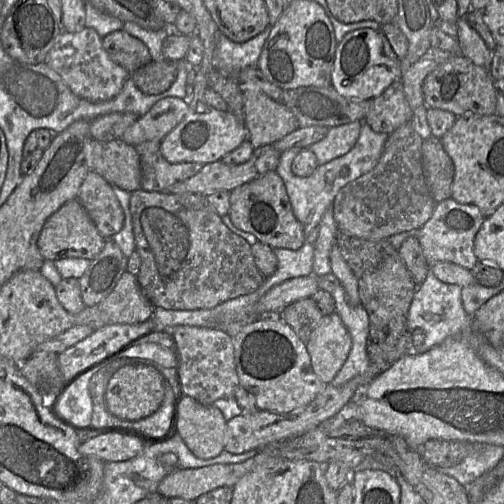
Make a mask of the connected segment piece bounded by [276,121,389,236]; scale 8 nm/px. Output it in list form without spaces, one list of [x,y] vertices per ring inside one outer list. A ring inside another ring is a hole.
[[[362,121],[361,132],[354,147],[345,155],[319,165],[314,173],[307,177],[296,176],[292,172],[292,162],[296,155],[303,149],[291,148],[280,155],[276,172],[282,178],[292,206],[293,213],[302,224],[306,236],[317,225],[332,205],[335,195],[348,183],[371,171],[377,164],[389,134],[377,133]]]

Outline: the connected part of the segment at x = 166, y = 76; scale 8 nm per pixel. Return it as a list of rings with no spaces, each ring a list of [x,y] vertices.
[[[151,61],[130,74],[137,88],[144,94],[156,95],[168,90],[177,76],[178,62]]]

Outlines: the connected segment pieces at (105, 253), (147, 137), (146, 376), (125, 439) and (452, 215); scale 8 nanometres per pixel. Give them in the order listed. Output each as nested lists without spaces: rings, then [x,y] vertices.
[[[106,239],[101,252],[90,261],[79,278],[85,307],[91,307],[107,297],[126,270],[127,258],[112,239]]]
[[[163,98],[139,117],[119,139],[134,147],[146,141],[161,142],[184,119],[188,107],[188,100]]]
[[[129,364],[119,368],[110,378],[105,391],[108,411],[124,420],[141,420],[152,415],[164,399],[164,378],[153,367]]]
[[[117,433],[97,435],[78,446],[81,454],[96,457],[105,463],[129,460],[144,449],[145,444],[139,439]]]
[[[452,198],[438,203],[430,219],[417,231],[416,234],[416,238],[422,248],[429,267],[437,262],[451,262],[471,270],[478,261],[474,254],[474,239],[484,220],[485,216],[475,205],[461,204]]]

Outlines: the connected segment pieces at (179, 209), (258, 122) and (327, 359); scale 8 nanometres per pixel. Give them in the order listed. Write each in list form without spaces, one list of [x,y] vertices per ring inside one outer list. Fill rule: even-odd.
[[[134,191],[129,209],[136,251],[141,260],[138,283],[154,307],[206,310],[257,290],[265,277],[257,268],[251,245],[233,233],[206,196],[194,193]]]
[[[244,88],[244,125],[254,149],[273,145],[298,128],[293,113],[255,88]]]
[[[337,312],[324,315],[306,341],[315,374],[330,384],[344,365],[350,349],[351,338]]]

